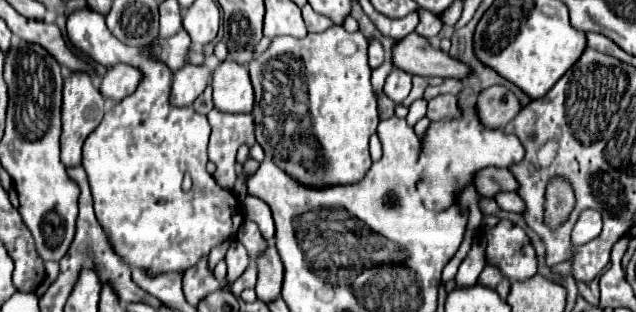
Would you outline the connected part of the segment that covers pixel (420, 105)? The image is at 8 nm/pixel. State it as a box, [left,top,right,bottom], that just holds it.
[406,100,426,126]

